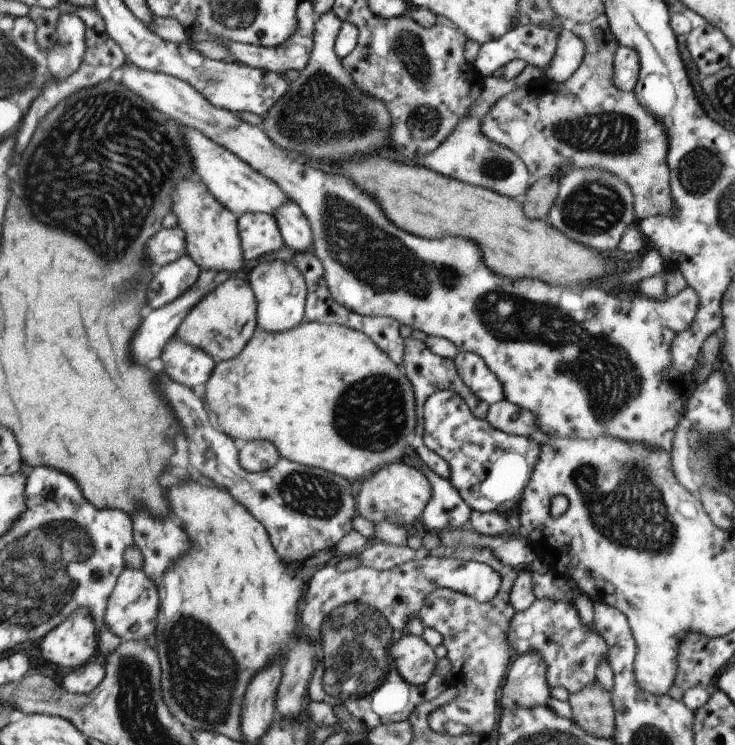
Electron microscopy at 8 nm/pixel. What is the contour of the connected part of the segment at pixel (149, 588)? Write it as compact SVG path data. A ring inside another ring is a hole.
M129 568L121 573L115 590L111 593L105 624L123 641L148 640L153 642L153 632L157 628L155 618L159 612L159 592L153 580L147 576L144 568Z

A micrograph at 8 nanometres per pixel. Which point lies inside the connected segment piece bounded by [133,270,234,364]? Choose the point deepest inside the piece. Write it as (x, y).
(158, 327)

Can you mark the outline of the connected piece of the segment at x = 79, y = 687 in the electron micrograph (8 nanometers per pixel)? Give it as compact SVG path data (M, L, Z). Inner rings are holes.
M99 658L67 673L61 685L67 692L73 692L73 694L89 694L105 680L106 676L105 661Z

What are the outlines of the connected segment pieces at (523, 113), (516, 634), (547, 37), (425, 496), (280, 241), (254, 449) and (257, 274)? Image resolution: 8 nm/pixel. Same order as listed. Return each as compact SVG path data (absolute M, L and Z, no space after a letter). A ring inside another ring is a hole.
M605 15L595 18L595 22L568 25L585 46L583 58L575 72L558 84L553 81L534 79L524 86L503 94L494 102L493 108L482 118L483 134L487 138L515 151L530 169L535 180L539 178L561 176L575 168L597 168L607 170L621 178L630 187L635 196L635 214L640 219L659 214L669 214L675 208L669 190L669 168L665 164L667 158L667 132L647 114L647 110L635 100L633 91L622 91L613 86L613 55L618 41L609 31Z
M535 599L535 602L527 610L519 611L513 616L511 621L511 650L515 650L516 656L527 650L535 650L545 664L545 680L549 689L555 688L555 686L565 688L570 695L597 681L599 662L606 658L607 645L606 642L603 642L602 635L587 628L586 623L582 622L581 616L578 614L578 609L571 603Z
M535 24L516 25L511 30L508 30L507 34L504 34L501 38L479 45L474 60L475 66L484 75L499 73L502 66L515 59L522 60L527 66L533 66L533 68L545 68L555 54L557 35L557 30L551 30L545 28L545 26L537 26Z
M393 462L377 473L371 474L371 478L358 481L356 485L355 499L359 516L373 524L377 522L389 522L399 526L409 524L411 520L417 518L419 512L423 512L432 497L429 480L410 462Z
M247 213L238 218L243 254L247 260L257 260L263 254L277 252L285 246L282 229L275 215Z
M267 440L247 441L239 454L239 462L242 463L243 468L252 473L273 468L281 458L278 447Z
M283 260L259 263L251 270L248 281L258 299L258 326L272 333L294 329L305 319L306 286L294 263Z

